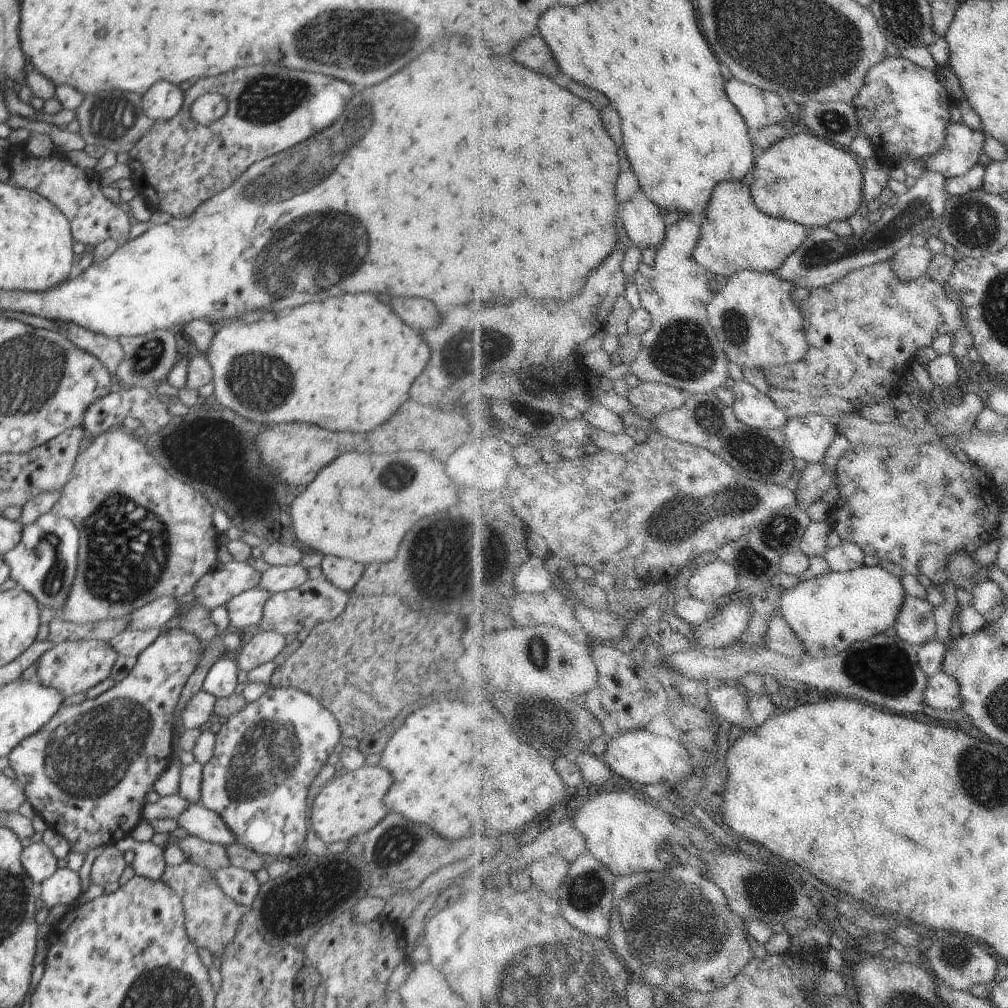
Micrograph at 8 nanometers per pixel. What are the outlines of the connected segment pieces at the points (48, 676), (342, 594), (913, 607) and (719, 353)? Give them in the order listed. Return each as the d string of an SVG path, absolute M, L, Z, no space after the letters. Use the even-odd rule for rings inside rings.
M67 640L46 650L38 660L36 679L42 686L56 688L64 697L87 692L110 676L118 652L106 640Z
M323 576L317 579L308 579L298 588L273 593L272 598L264 605L262 622L258 628L262 631L274 631L288 636L288 634L298 634L300 630L310 631L316 622L332 622L345 609L350 593L340 590L336 585L328 581Z
M908 596L900 620L896 624L898 634L910 644L921 647L930 639L935 638L937 632L936 618L933 607L926 600Z
M697 217L683 219L670 226L668 240L656 253L654 266L642 261L633 277L642 298L642 306L652 313L654 324L650 332L643 336L644 348L633 364L632 372L644 382L668 384L680 390L688 390L694 395L714 393L720 386L725 386L728 378L731 378L728 370L731 360L709 316L709 306L724 286L718 284L717 272L706 268L696 260L695 252L700 238L702 238L702 221Z

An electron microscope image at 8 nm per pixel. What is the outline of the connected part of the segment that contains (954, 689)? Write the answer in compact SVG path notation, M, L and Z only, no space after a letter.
M942 670L930 676L926 688L926 704L936 710L949 711L962 708L964 702L960 696L958 680Z

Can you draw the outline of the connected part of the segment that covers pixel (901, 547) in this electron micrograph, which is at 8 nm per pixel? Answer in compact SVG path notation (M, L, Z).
M909 443L906 447L892 446L888 448L884 448L884 445L872 445L870 447L866 446L866 444L856 444L852 445L852 447L845 452L845 455L841 458L837 467L839 471L838 487L840 488L840 496L832 507L828 518L833 530L839 534L843 542L859 544L864 548L868 555L878 557L880 561L889 560L892 563L898 564L905 573L916 576L924 574L924 576L930 578L932 583L944 584L946 583L946 580L948 580L948 576L946 576L948 558L950 558L956 550L962 550L962 552L968 550L968 552L972 554L972 552L982 547L983 544L987 544L998 538L997 528L1001 513L1001 499L999 497L1000 488L975 464L972 464L969 460L960 462L953 452L948 452L948 450L928 444L918 446Z

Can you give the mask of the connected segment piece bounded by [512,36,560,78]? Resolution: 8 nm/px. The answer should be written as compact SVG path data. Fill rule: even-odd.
M534 36L532 40L526 40L512 56L514 60L520 60L522 64L536 68L536 72L544 72L546 76L556 78L560 74L560 64L544 36Z

